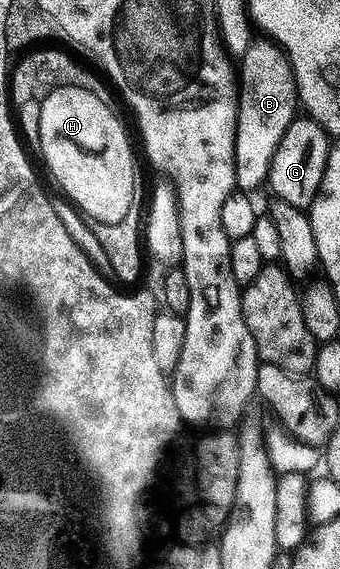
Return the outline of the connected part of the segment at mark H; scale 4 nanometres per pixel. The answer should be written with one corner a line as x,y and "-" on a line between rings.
56,88
40,103
37,149
42,152
42,158
46,161
51,176
58,181
59,188
64,192
62,194
68,196
69,201
87,219
104,224
116,224
124,220
124,216
128,216
128,208
136,205
133,194
134,150
130,147
130,138
126,135
121,120
114,115
114,110
108,103
106,98
96,96
84,88

